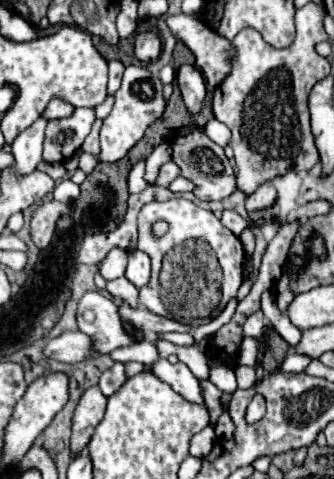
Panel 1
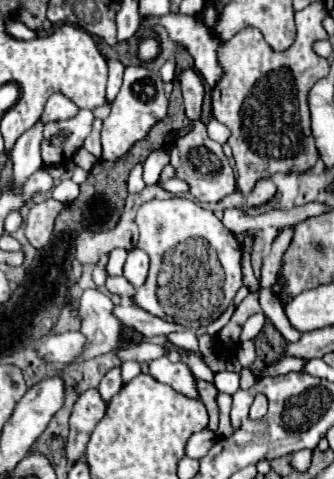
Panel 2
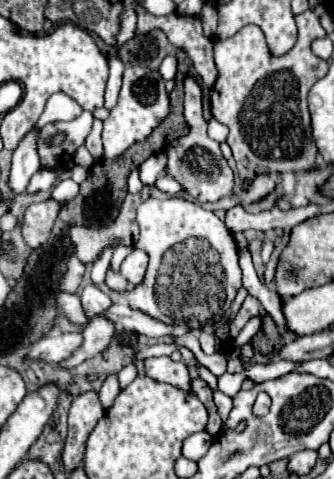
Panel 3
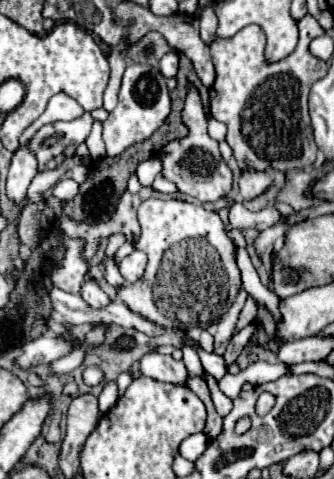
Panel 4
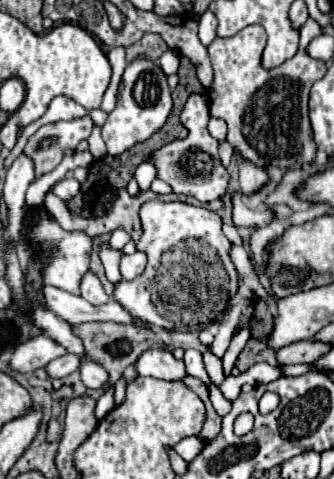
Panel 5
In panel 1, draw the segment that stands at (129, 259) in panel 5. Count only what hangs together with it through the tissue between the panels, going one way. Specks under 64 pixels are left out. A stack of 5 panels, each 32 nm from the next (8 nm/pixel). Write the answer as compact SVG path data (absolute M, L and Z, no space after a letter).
M140 250L130 252L128 268L126 268L126 278L136 288L142 288L144 284L148 284L148 276L150 276L150 258L144 252L140 252Z

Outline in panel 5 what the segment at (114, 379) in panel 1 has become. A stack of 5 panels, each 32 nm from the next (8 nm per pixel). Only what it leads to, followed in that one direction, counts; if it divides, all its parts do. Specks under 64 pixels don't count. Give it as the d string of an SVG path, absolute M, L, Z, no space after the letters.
M108 384L108 388L102 392L102 396L98 398L98 404L96 404L96 418L102 420L112 408L114 408L114 384Z

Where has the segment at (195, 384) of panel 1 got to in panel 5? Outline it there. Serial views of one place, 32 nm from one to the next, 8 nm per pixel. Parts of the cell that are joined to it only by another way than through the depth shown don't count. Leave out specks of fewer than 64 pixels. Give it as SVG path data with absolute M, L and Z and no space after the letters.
M162 348L146 350L136 360L136 370L140 376L152 376L168 382L180 382L186 376L184 362L176 360L170 352L164 352Z

